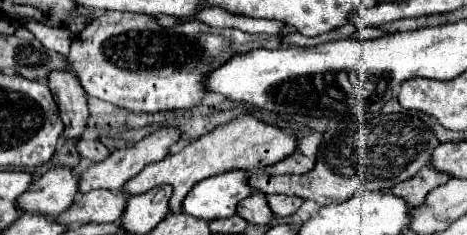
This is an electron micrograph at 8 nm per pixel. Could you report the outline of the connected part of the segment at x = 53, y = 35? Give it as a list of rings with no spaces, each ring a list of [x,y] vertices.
[[[28,19],[28,21],[20,23],[20,25],[26,27],[28,31],[32,31],[34,37],[36,37],[46,49],[52,49],[52,51],[60,53],[62,57],[68,55],[68,49],[70,49],[72,37],[74,37],[74,35],[70,35],[70,31],[66,31],[66,29],[62,29],[62,27],[54,29],[54,27],[48,27],[48,25],[40,23],[40,21],[34,21],[34,19]]]

